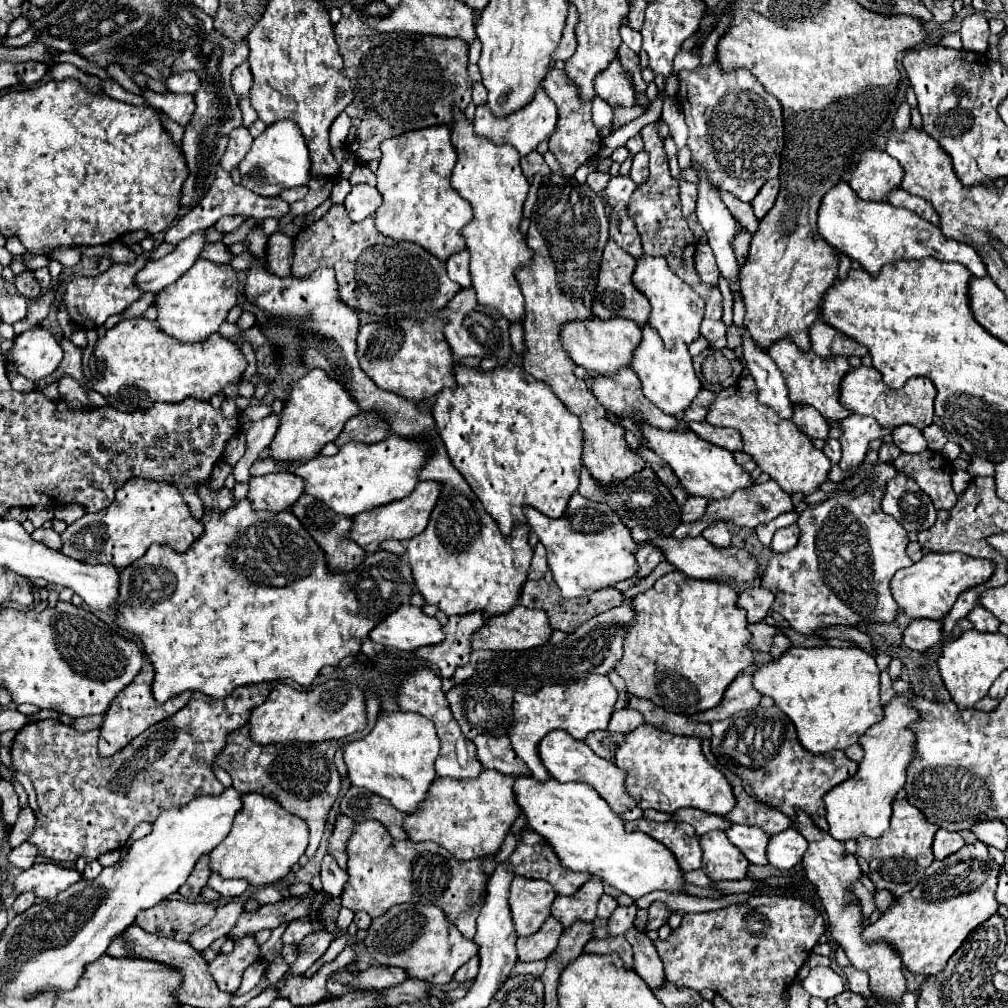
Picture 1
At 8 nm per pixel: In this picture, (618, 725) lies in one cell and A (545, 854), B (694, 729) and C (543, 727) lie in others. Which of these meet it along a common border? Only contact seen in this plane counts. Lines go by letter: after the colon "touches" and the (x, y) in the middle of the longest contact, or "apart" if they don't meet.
A: apart
B: touches (637, 711)
C: touches (609, 720)

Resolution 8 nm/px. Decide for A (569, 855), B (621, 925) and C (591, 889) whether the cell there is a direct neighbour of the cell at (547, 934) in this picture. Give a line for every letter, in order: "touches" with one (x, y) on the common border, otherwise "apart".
A: apart
B: apart
C: touches (558, 920)

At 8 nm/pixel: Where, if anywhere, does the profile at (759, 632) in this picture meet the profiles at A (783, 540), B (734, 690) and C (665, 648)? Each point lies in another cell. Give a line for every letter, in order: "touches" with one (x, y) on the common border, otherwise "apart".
A: apart
B: apart
C: touches (749, 640)

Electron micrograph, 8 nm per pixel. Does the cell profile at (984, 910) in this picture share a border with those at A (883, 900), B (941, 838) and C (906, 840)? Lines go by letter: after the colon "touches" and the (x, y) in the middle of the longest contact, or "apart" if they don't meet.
A: touches (890, 906)
B: touches (950, 854)
C: touches (919, 880)

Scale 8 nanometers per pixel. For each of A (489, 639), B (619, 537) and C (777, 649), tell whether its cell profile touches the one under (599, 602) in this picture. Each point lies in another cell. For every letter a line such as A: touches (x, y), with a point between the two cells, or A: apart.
A: touches (539, 609)
B: touches (577, 597)
C: apart

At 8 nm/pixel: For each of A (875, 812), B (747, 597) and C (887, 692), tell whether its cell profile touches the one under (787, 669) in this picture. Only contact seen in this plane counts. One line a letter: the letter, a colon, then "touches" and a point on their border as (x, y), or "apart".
A: touches (872, 725)
B: apart
C: touches (879, 691)

